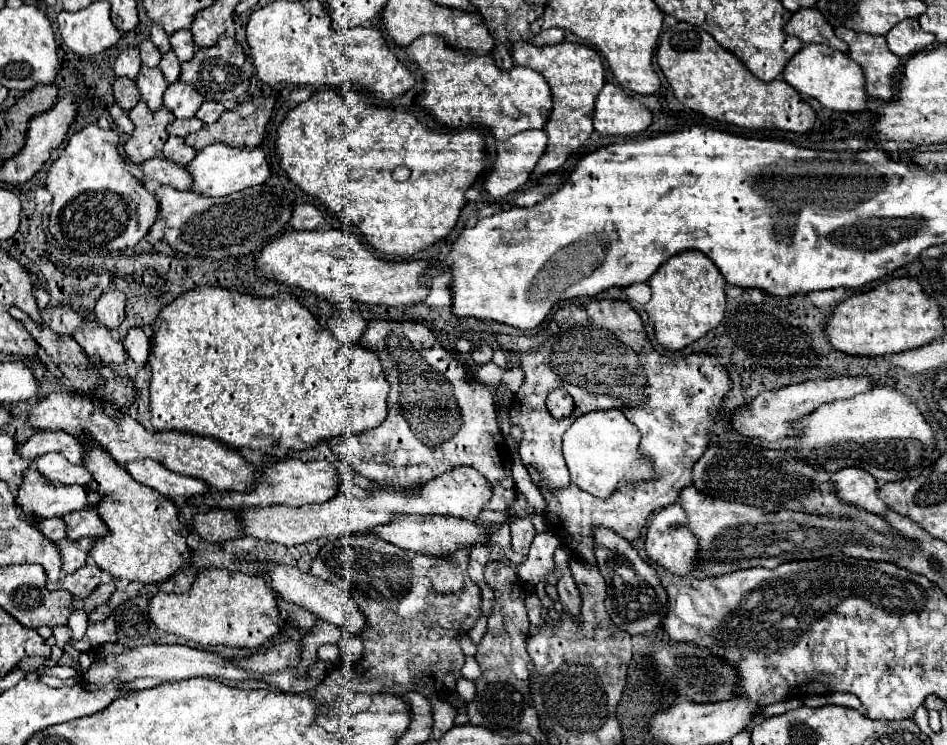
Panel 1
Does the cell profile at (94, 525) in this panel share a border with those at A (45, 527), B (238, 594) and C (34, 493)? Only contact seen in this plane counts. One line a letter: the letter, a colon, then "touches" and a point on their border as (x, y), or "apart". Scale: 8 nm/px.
A: touches (64, 526)
B: apart
C: touches (75, 510)

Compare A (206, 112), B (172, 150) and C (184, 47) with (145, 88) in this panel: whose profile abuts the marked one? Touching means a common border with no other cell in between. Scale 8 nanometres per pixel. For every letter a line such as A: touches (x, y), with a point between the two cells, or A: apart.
A: apart
B: apart
C: apart

